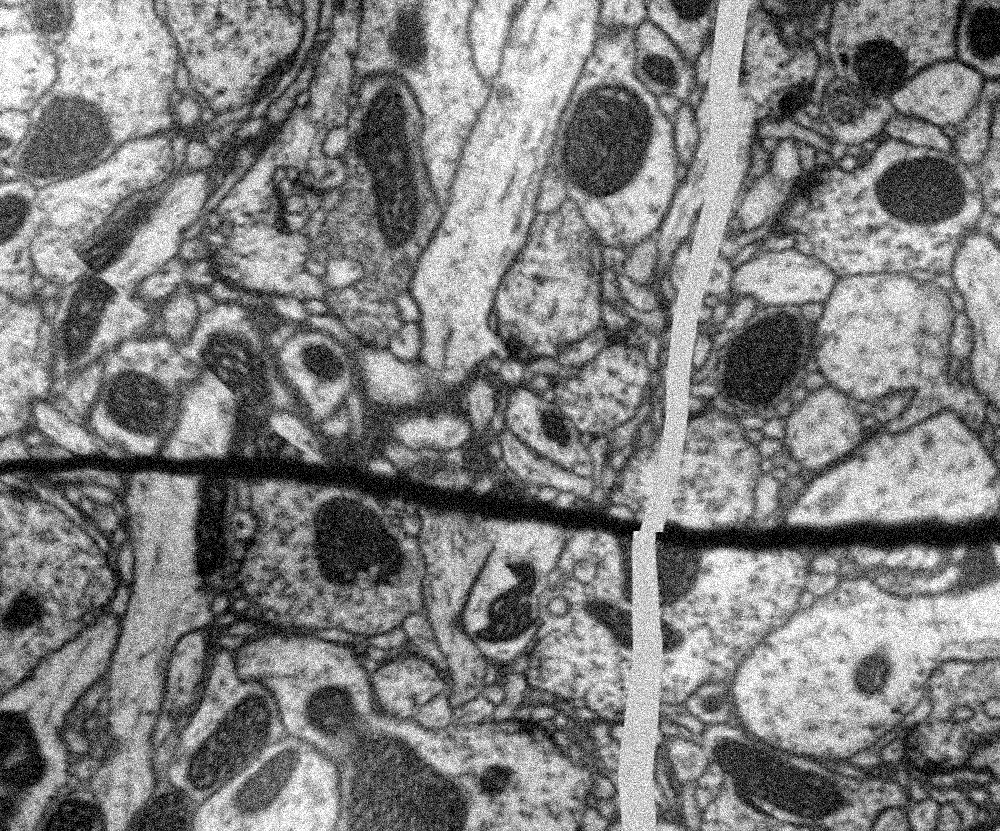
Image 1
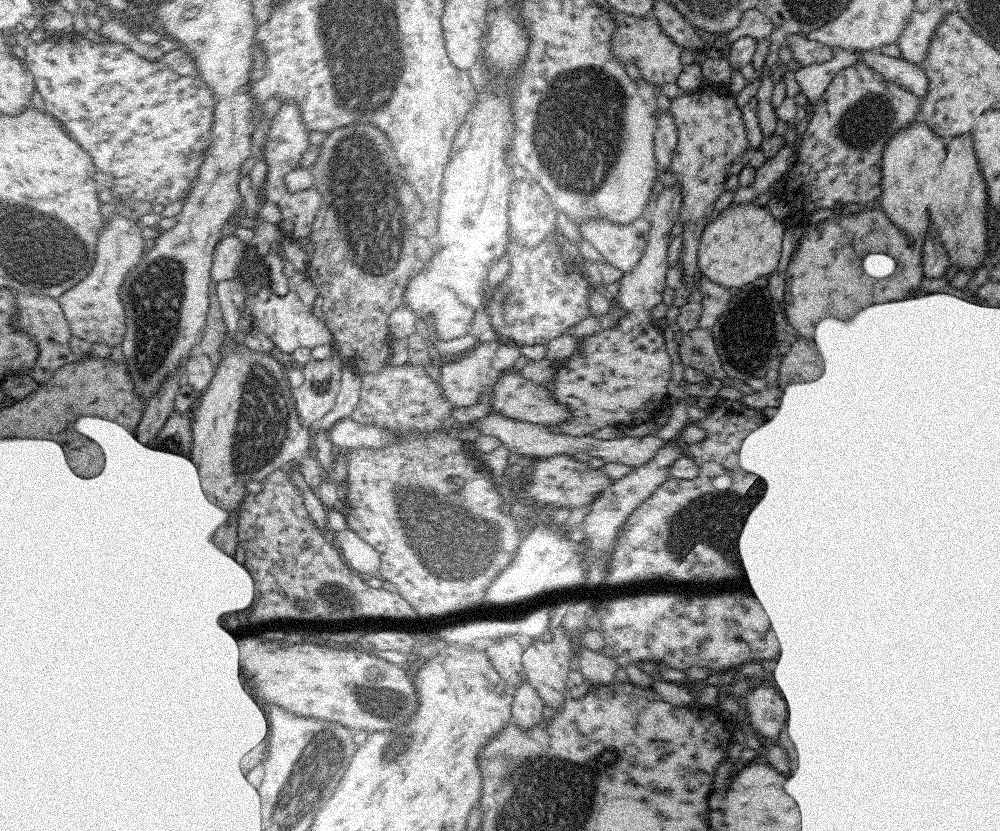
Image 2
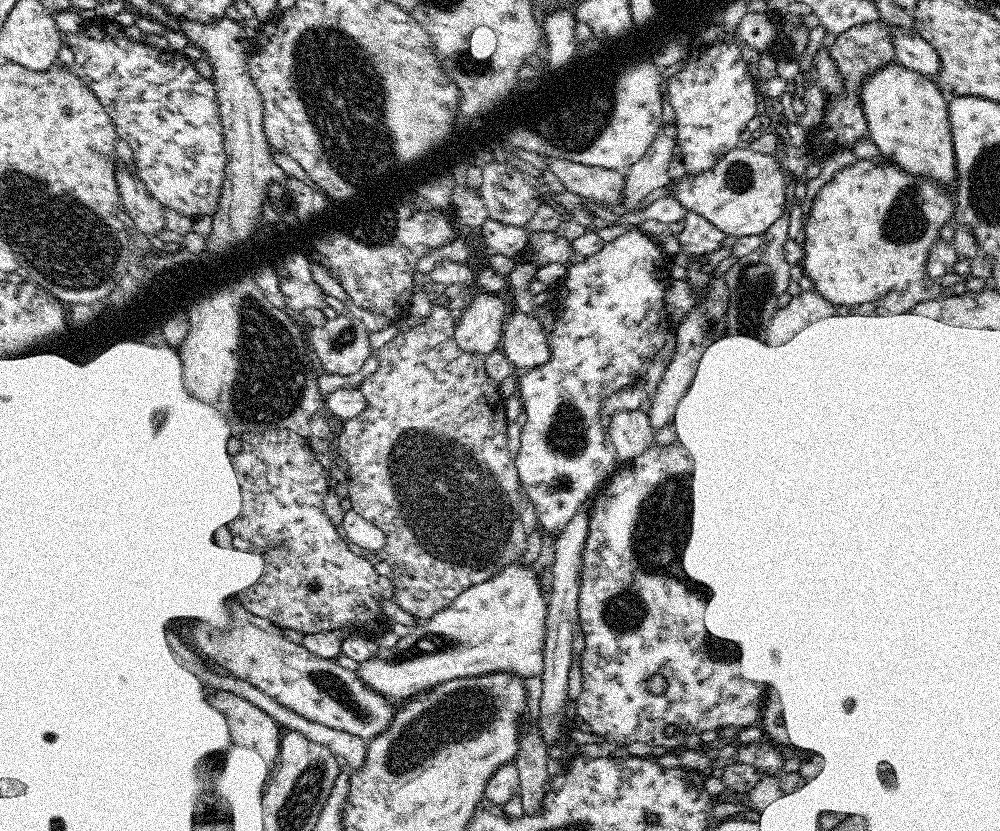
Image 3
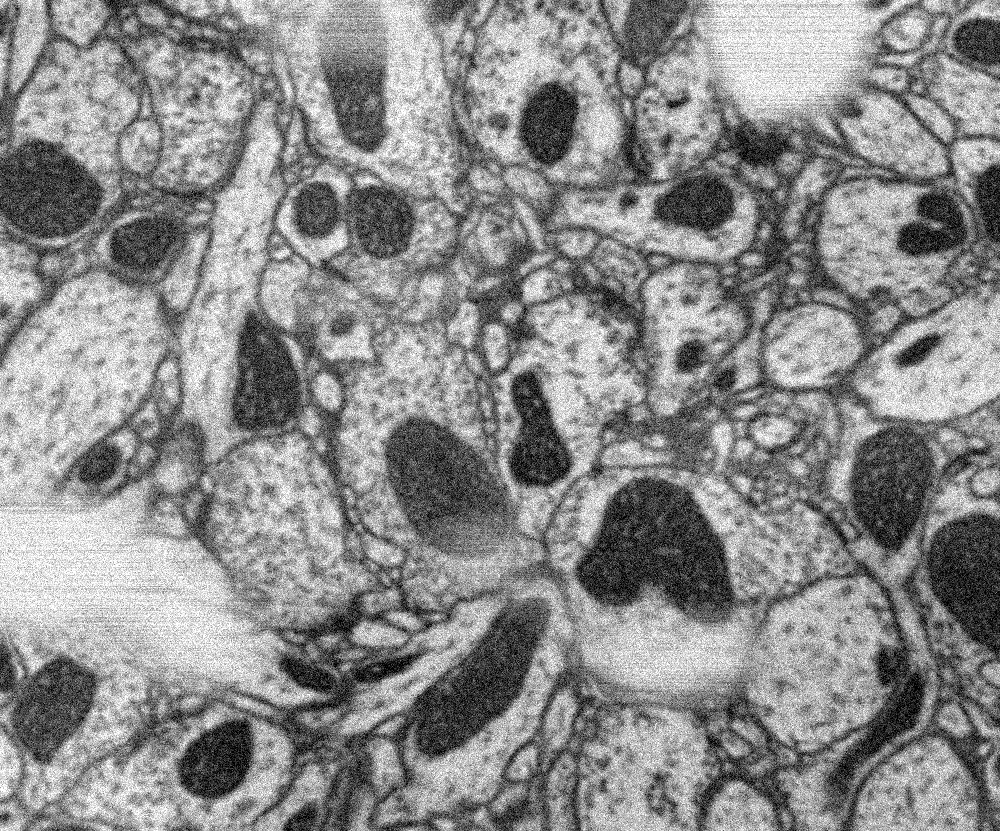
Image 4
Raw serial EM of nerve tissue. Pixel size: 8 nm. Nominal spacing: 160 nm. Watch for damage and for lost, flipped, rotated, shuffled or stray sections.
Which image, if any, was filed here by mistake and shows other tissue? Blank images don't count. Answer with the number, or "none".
none

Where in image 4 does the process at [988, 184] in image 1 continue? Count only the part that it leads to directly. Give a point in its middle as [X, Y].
[983, 105]

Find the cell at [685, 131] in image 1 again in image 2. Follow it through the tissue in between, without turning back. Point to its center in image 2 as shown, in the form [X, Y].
[666, 138]

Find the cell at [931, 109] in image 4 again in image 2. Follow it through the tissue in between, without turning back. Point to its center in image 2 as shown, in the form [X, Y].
[913, 76]

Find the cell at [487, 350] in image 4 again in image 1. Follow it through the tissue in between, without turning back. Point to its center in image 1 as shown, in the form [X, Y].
[544, 427]

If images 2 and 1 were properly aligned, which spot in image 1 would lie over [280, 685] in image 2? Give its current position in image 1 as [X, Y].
[240, 656]

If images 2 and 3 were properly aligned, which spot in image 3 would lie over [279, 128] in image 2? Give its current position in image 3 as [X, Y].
[283, 165]

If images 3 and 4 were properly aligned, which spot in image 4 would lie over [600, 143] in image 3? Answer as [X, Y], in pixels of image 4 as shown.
[564, 166]

